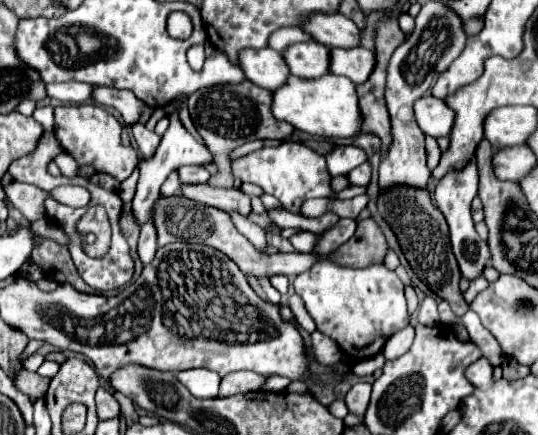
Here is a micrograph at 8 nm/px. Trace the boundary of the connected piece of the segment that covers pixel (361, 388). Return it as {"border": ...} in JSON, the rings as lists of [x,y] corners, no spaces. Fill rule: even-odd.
{"border":[[[369,382],[355,384],[345,396],[345,402],[347,402],[349,410],[363,416],[365,410],[367,410],[367,404],[369,404],[369,394],[371,394],[371,384]]]}

